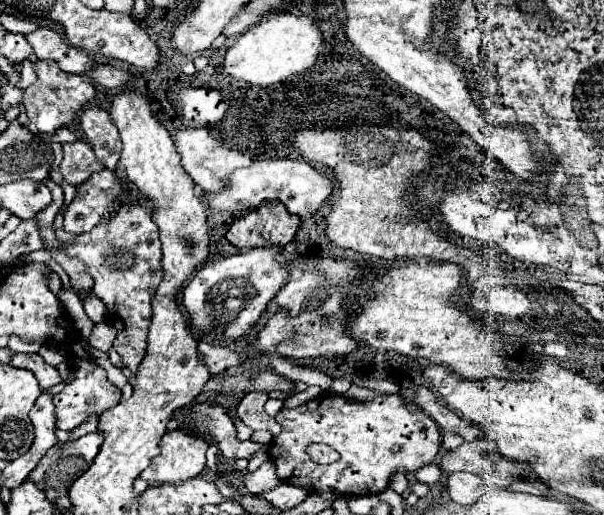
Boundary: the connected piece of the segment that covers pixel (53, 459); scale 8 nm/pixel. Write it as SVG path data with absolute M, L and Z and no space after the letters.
M90 433L66 447L52 447L30 477L46 491L50 499L68 495L74 479L78 479L98 455L102 445L102 433Z

